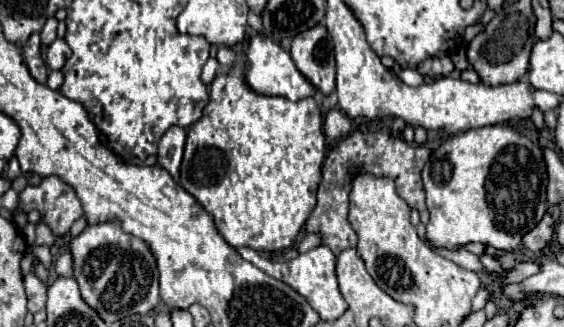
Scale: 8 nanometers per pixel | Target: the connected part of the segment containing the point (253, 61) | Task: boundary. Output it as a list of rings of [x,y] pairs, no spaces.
[[[255,36],[249,44],[249,52],[247,52],[247,84],[265,96],[285,96],[293,102],[303,100],[307,96],[313,96],[317,90],[313,88],[313,84],[309,84],[309,80],[305,80],[305,76],[297,70],[297,66],[293,64],[289,52],[285,52],[279,44],[275,44],[269,36]]]

